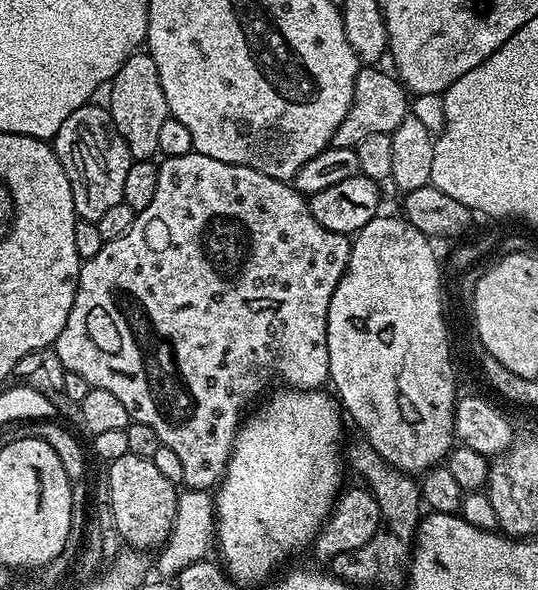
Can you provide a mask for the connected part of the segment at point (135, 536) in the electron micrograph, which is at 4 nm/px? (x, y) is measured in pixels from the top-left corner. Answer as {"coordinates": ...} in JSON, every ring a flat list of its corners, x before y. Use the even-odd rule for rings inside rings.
{"coordinates":[[127,454,124,458,109,461,110,473,106,476,105,487,109,491,108,514,114,519,114,528,127,540,125,542,131,549,149,550,157,549,165,544,168,534,172,530,172,522,176,518,176,502,179,489,160,470,156,470,153,460,145,460,139,456]]}

